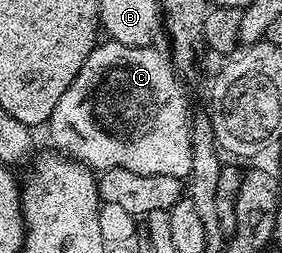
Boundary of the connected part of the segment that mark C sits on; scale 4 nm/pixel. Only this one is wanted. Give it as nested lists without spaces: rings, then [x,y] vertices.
[[[111,39],[92,49],[72,86],[68,86],[60,102],[56,102],[56,110],[52,110],[48,121],[50,140],[55,144],[51,145],[61,155],[86,165],[98,174],[110,168],[123,168],[133,170],[135,174],[168,174],[168,178],[181,181],[189,177],[194,153],[190,141],[192,111],[178,85],[179,73],[175,65],[168,59],[167,53],[165,56],[156,49],[154,46],[133,48]]]

